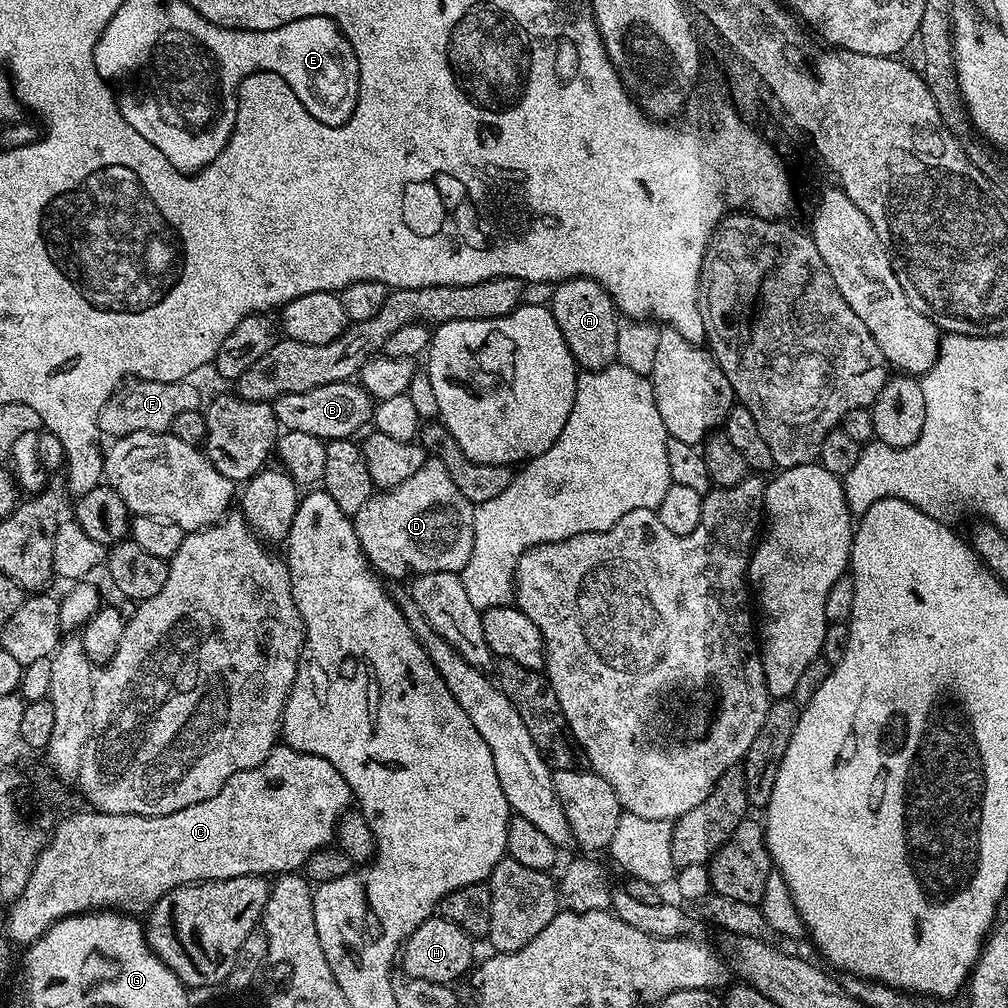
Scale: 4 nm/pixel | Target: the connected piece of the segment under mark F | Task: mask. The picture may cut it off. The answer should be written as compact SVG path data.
M138 380L121 383L108 399L106 406L98 414L98 426L105 437L115 438L135 432L167 432L174 418L186 410L200 408L200 392L188 380L178 382L158 382L157 380Z

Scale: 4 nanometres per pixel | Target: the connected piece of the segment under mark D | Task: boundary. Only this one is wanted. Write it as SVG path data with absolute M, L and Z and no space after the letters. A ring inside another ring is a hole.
M435 458L425 459L422 470L418 470L402 482L402 486L394 486L387 490L377 491L358 510L354 517L356 533L360 549L363 550L368 563L381 577L392 582L404 582L431 572L455 572L459 574L470 562L470 550L474 550L474 514L476 509L454 486L454 478L446 474L446 466Z

